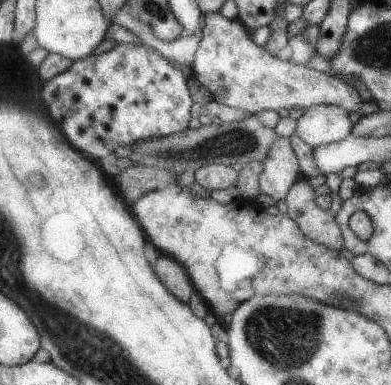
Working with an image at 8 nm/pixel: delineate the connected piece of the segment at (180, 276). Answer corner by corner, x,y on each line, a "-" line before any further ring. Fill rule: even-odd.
158,253
155,274
161,284
181,302
189,304
190,296
194,294
194,285
187,275
186,269
175,258

